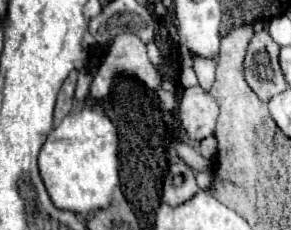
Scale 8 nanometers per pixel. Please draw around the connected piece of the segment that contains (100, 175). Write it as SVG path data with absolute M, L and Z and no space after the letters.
M98 105L68 114L60 126L48 134L38 156L40 176L54 206L74 214L88 214L108 208L112 190L120 182L118 164L118 132Z

